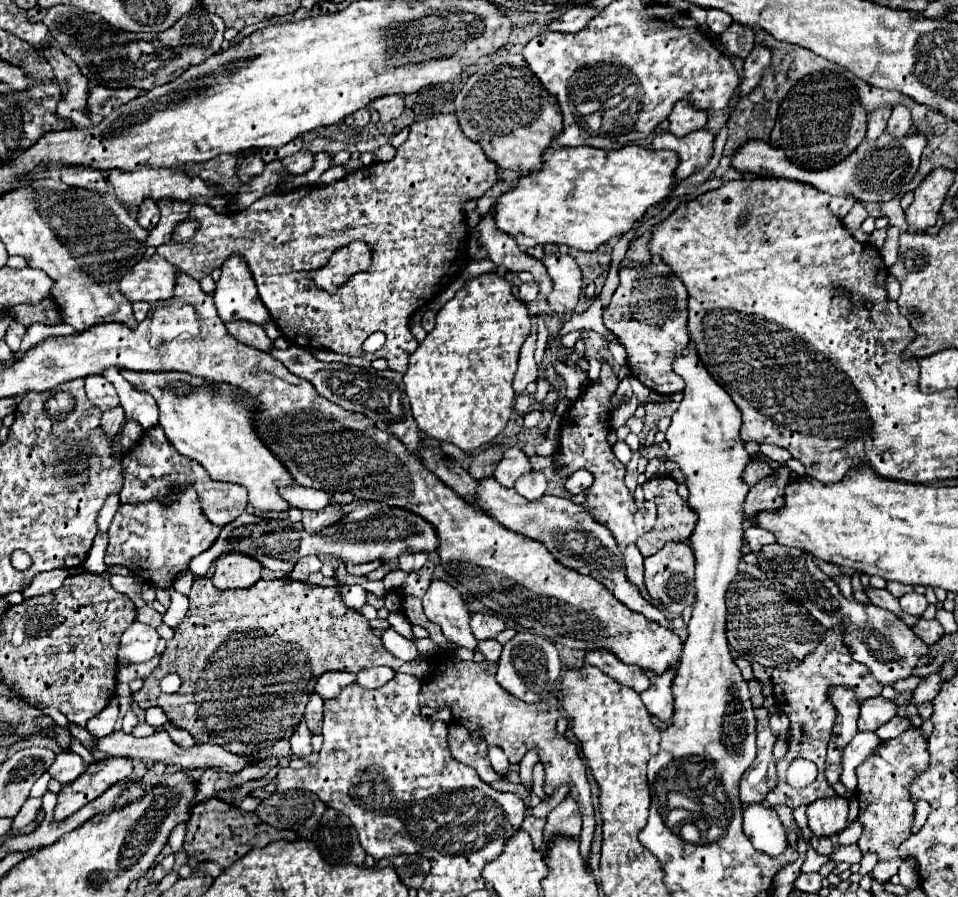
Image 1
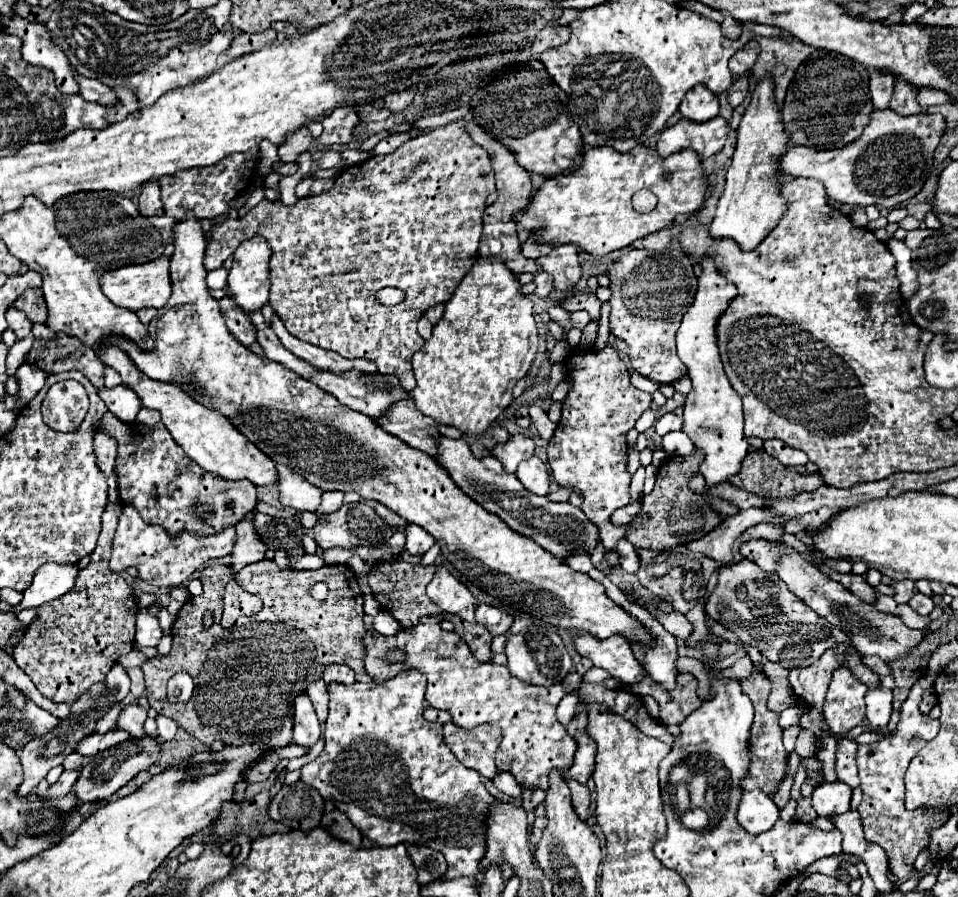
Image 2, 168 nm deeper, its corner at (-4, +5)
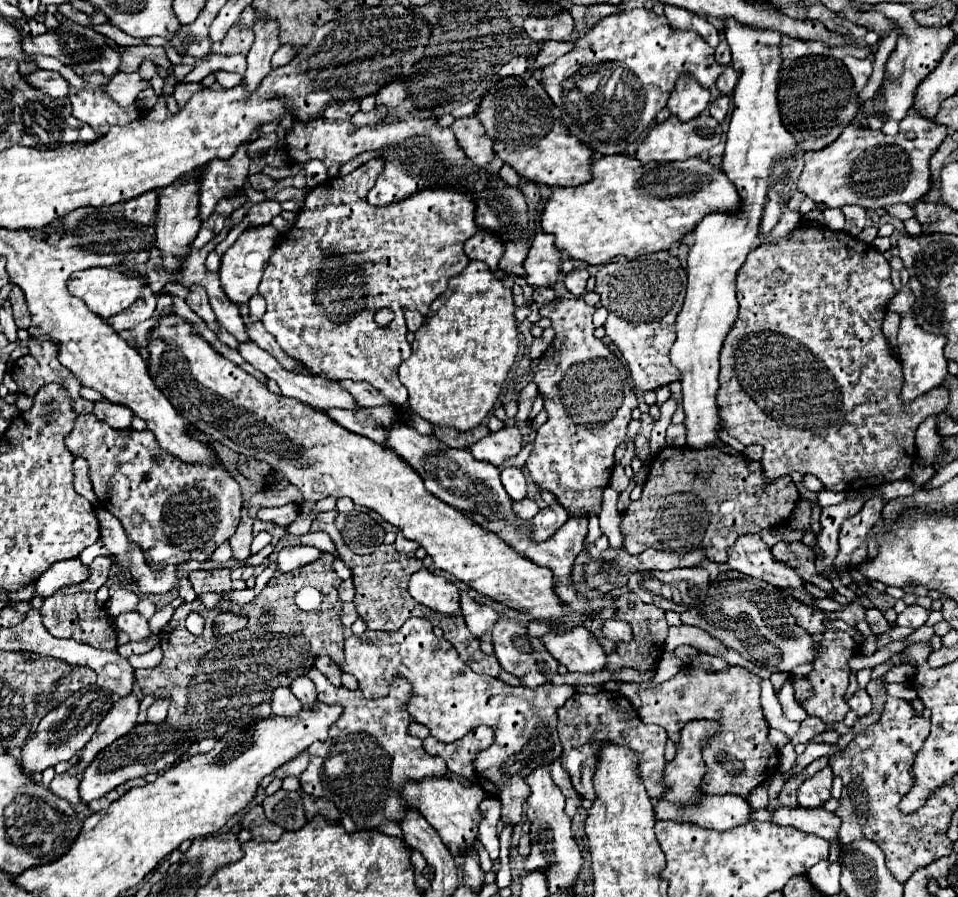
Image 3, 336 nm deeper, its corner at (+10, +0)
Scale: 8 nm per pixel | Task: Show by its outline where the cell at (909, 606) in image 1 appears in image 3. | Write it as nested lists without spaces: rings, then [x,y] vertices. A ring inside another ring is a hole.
[[[909,605],[903,613],[897,615],[897,625],[915,629],[915,627],[921,627],[927,621],[927,617],[929,617],[929,609],[919,605]]]

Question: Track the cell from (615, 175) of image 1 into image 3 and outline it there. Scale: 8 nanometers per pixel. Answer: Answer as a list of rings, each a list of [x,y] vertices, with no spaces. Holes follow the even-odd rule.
[[[611,155],[611,157],[601,157],[601,159],[595,159],[591,163],[591,181],[583,183],[583,185],[577,185],[577,187],[555,187],[551,197],[545,201],[545,207],[543,207],[543,213],[541,213],[541,229],[555,235],[555,247],[561,249],[561,251],[567,251],[571,259],[579,259],[579,261],[585,261],[589,265],[601,265],[601,263],[609,263],[613,257],[617,255],[625,255],[629,259],[635,259],[639,255],[645,255],[645,253],[655,253],[655,251],[665,251],[669,249],[673,243],[679,243],[683,235],[687,235],[689,231],[695,229],[695,225],[707,215],[707,213],[713,213],[713,211],[725,211],[725,213],[731,213],[735,211],[739,205],[739,195],[737,195],[737,189],[733,183],[729,183],[729,179],[725,177],[725,173],[721,169],[715,169],[711,163],[703,161],[701,157],[691,157],[687,161],[669,161],[669,163],[657,163],[657,161],[651,161],[647,165],[639,163],[639,161],[631,161],[623,155]]]

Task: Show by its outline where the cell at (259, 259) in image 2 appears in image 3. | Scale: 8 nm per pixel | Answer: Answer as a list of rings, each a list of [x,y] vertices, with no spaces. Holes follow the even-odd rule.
[[[265,225],[261,229],[247,229],[233,243],[233,247],[229,247],[229,251],[221,257],[221,269],[219,269],[221,287],[223,287],[225,295],[235,305],[245,305],[257,293],[257,287],[261,283],[261,275],[265,271],[265,265],[269,261],[273,247],[277,245],[277,241],[279,241],[279,233],[271,225]]]

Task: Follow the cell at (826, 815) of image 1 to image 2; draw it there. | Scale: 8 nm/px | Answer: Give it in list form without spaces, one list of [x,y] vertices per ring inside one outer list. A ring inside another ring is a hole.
[[[821,780],[813,792],[813,808],[817,810],[819,816],[831,818],[835,814],[843,814],[849,810],[849,800],[851,800],[851,788],[843,782],[827,782]]]

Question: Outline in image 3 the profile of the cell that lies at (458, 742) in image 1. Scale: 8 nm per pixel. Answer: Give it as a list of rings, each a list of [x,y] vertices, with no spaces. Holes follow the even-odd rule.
[[[485,725],[469,731],[463,739],[453,741],[453,743],[441,743],[433,739],[431,735],[423,741],[423,749],[429,755],[439,755],[445,759],[447,769],[453,775],[459,775],[467,781],[473,781],[475,769],[473,769],[473,759],[477,757],[479,751],[485,751],[493,743],[493,731]]]

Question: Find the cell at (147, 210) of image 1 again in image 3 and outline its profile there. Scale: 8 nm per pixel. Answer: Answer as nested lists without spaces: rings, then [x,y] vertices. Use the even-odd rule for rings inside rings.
[[[147,191],[145,195],[127,201],[123,207],[125,217],[141,225],[149,225],[155,219],[155,209],[157,209],[157,191]]]

